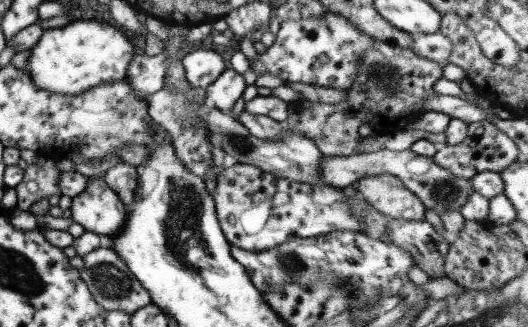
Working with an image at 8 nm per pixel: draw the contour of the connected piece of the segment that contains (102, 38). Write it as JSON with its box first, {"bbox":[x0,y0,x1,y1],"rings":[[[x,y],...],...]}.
{"bbox":[26,21,135,95],"rings":[[[75,21],[62,28],[51,28],[43,31],[33,48],[30,48],[28,65],[26,70],[29,72],[31,81],[43,91],[51,95],[79,95],[89,89],[107,85],[119,81],[126,76],[132,56],[135,55],[135,48],[130,43],[129,34],[125,30],[117,30],[115,25],[99,21]]]}

